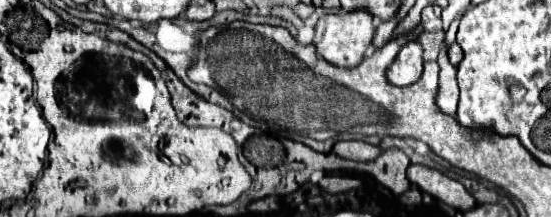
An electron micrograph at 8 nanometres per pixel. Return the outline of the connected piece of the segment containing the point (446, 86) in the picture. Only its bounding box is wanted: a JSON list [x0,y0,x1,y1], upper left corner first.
[437,45,459,115]

